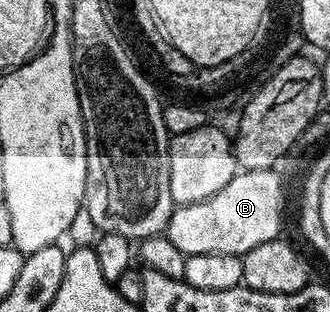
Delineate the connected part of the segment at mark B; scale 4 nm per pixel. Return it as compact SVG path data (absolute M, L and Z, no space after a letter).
M263 167L257 171L241 170L218 193L197 203L181 203L175 208L166 228L170 241L186 256L214 253L215 255L238 255L243 257L254 245L277 238L280 232L280 218L284 215L284 183L276 169Z

